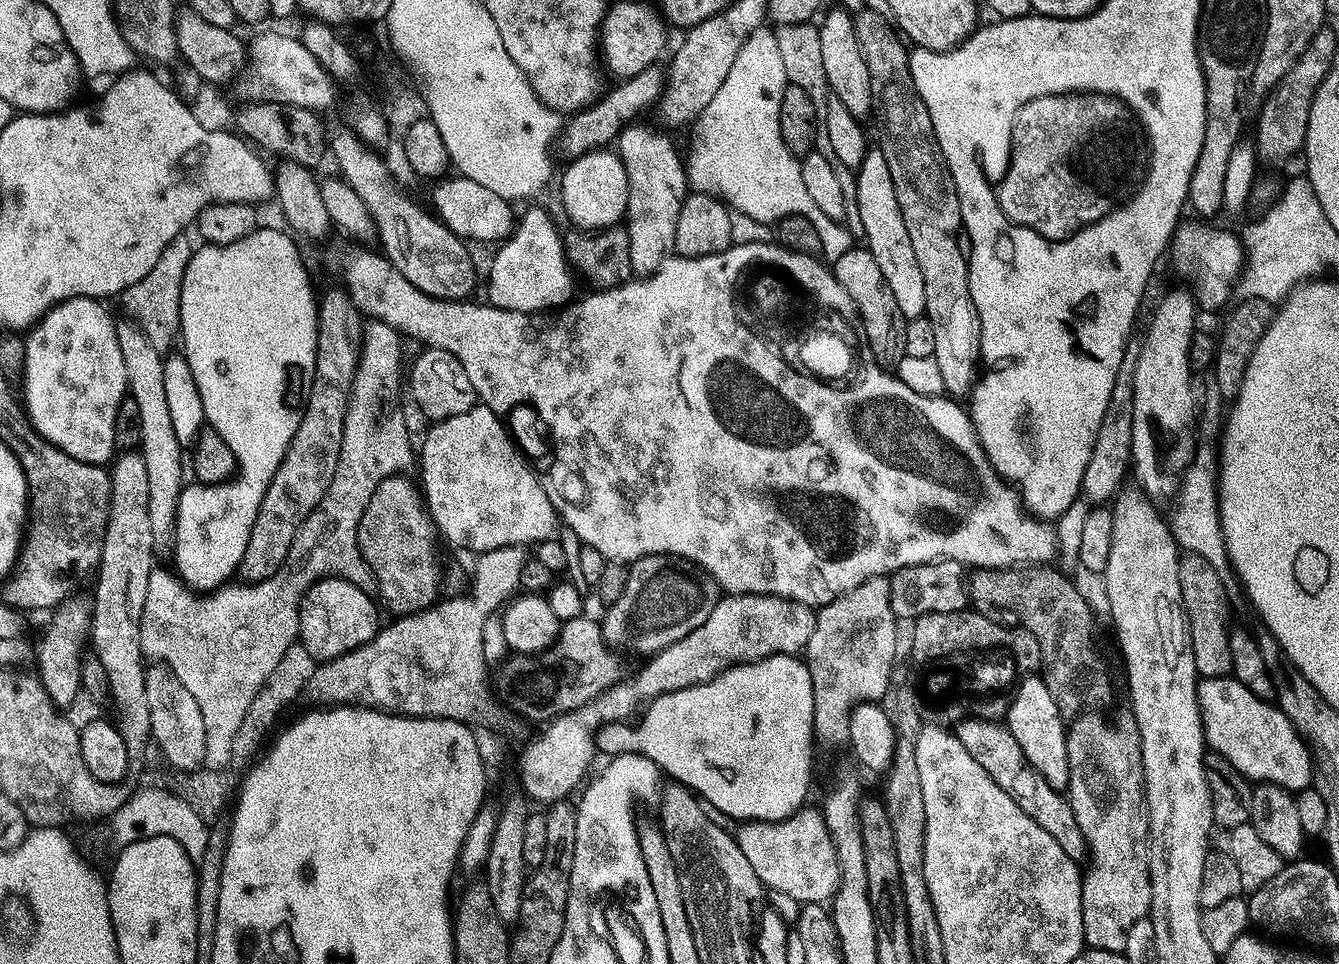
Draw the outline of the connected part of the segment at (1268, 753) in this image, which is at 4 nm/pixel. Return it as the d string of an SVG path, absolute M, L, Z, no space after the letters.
M1231 674L1206 676L1197 683L1196 698L1200 721L1204 727L1204 743L1249 781L1280 784L1295 794L1309 787L1312 774L1312 753L1304 739L1294 730L1290 718L1272 700L1256 697Z

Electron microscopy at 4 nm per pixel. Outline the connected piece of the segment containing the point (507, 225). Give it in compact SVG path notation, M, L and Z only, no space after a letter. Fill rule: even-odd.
M456 174L451 178L441 179L433 188L436 189L432 192L431 211L440 223L445 224L461 240L503 242L512 235L518 223L517 213L512 213L513 205L509 201L498 198L498 194L486 190L486 186L478 186L478 182Z

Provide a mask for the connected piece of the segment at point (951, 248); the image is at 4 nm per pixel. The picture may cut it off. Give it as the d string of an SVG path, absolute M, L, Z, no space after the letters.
M867 7L861 11L855 13L854 19L858 46L862 50L862 58L866 58L866 70L870 70L872 95L870 120L873 120L870 132L871 135L872 132L876 135L875 147L882 154L882 158L886 158L886 167L889 168L890 178L894 182L894 195L898 198L898 210L902 210L902 222L906 222L906 230L910 233L910 242L914 246L914 258L918 258L918 266L922 270L922 282L926 285L924 315L927 316L930 326L934 326L932 357L938 362L938 371L942 374L942 386L949 397L967 397L978 376L976 363L979 365L982 357L980 319L976 313L974 298L970 298L968 285L968 257L962 248L960 252L960 244L956 241L962 236L958 194L942 150L938 146L938 138L934 134L934 122L930 122L930 110L926 110L926 102L922 102L908 70L909 53L904 52L903 46L900 45L901 37L885 17Z

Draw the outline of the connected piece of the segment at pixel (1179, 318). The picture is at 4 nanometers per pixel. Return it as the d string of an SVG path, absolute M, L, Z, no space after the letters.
M1168 292L1160 300L1160 305L1152 312L1148 333L1140 340L1140 353L1134 366L1134 414L1132 415L1132 462L1131 475L1136 475L1135 483L1153 502L1171 501L1180 487L1180 477L1188 469L1192 455L1196 453L1196 416L1198 420L1198 400L1192 397L1194 373L1188 364L1188 351L1193 332L1197 331L1196 312L1198 305L1193 293Z

